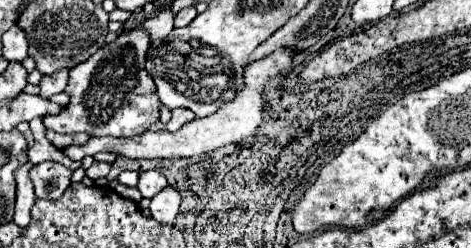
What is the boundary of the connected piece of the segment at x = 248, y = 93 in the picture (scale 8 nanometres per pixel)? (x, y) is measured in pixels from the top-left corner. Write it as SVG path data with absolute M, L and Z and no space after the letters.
M283 46L283 48L277 48L275 52L271 52L269 56L251 62L245 68L245 88L241 92L237 92L235 100L225 102L225 106L221 106L215 114L211 114L207 118L195 118L193 122L185 124L177 132L151 132L149 130L149 132L145 132L141 136L133 136L133 138L113 138L113 136L89 138L87 144L67 146L61 152L65 156L69 156L71 160L83 160L87 154L93 156L97 152L113 152L113 154L123 154L127 158L189 158L189 156L209 154L209 152L213 152L221 146L227 146L227 144L239 144L241 140L257 134L259 126L271 118L271 106L269 106L269 100L265 98L265 86L277 74L291 70L293 58L297 54L299 54L297 50Z

